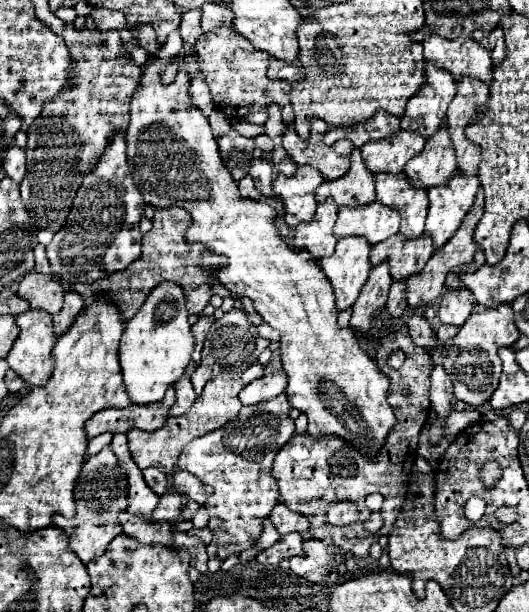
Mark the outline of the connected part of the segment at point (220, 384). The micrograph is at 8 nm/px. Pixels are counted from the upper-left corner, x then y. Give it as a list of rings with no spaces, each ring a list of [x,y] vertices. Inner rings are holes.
[[[260,363],[250,365],[244,373],[238,373],[238,375],[230,375],[230,373],[216,375],[206,383],[202,395],[198,395],[192,409],[186,411],[184,415],[170,417],[164,423],[162,429],[152,431],[152,433],[148,433],[148,431],[130,431],[128,433],[128,445],[130,445],[130,453],[132,453],[132,459],[136,461],[136,465],[140,469],[156,467],[156,469],[162,469],[164,473],[170,473],[176,467],[178,455],[180,455],[184,445],[188,445],[196,437],[206,435],[208,431],[224,427],[224,423],[232,421],[238,415],[238,411],[242,407],[242,403],[238,399],[238,393],[242,391],[242,387],[246,387],[254,379],[260,379],[262,375],[264,375],[264,367]]]

